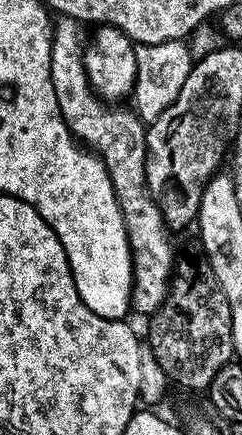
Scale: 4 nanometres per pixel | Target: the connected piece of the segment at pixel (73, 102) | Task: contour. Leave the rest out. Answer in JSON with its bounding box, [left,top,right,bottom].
[50,17,174,316]

